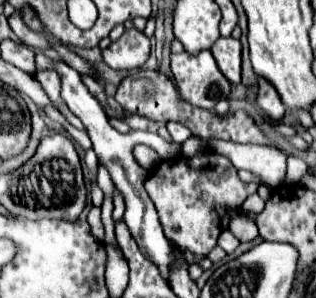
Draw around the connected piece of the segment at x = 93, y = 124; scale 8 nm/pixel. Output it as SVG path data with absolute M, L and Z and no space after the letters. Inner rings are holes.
M38 55L38 67L42 65L50 65L58 71L60 79L62 79L62 99L68 103L68 109L80 117L80 121L86 125L88 129L88 137L92 139L92 145L94 145L94 151L98 155L98 159L108 167L110 175L112 175L112 181L114 185L122 191L124 195L124 203L126 203L126 211L124 211L124 221L128 225L128 229L132 231L138 247L142 249L142 253L154 261L162 273L164 279L168 279L168 269L170 269L170 263L172 263L172 249L170 249L170 243L166 239L166 235L162 233L162 225L158 221L158 215L156 215L156 207L154 203L150 201L146 189L144 189L144 177L146 177L146 171L136 163L136 159L131 155L131 149L137 144L145 144L152 147L162 159L166 159L172 153L179 155L181 151L181 144L174 141L168 142L159 136L157 133L151 133L147 131L133 131L128 134L122 134L110 123L108 123L108 117L106 117L106 111L102 109L102 105L96 101L96 97L88 91L88 87L82 83L82 77L78 71L74 71L72 67L66 67L66 63L62 61L56 61L52 63L48 57L44 55Z

